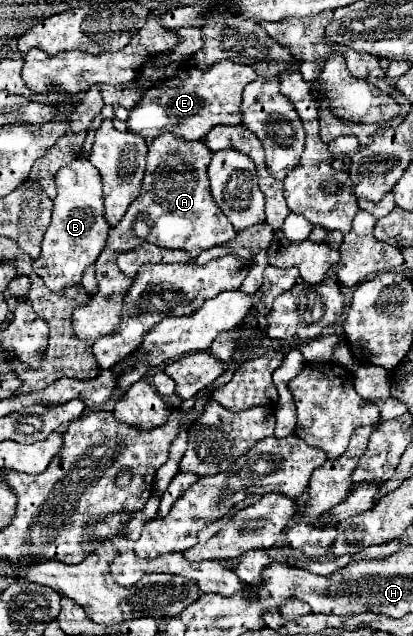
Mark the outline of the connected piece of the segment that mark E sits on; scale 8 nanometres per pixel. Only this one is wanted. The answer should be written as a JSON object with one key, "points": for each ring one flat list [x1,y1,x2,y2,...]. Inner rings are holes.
{"points":[[230,60,218,62,218,66,212,66,206,72,184,68,176,78,160,82,146,90,140,104,136,104,130,110,128,118,128,130,134,134,140,134,144,140,154,140,162,132,178,134,178,138,192,140,204,140,208,130,212,130,218,124,240,124,242,112,240,112,240,98,242,90,248,82,252,82,258,74,252,66,234,64]]}

